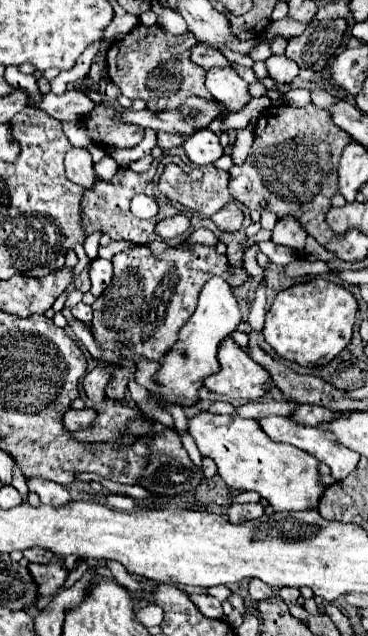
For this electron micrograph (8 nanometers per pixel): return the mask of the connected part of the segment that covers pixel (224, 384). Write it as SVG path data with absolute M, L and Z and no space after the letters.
M232 337L224 339L218 349L220 371L204 379L204 387L232 399L260 399L266 395L268 371L254 363Z

